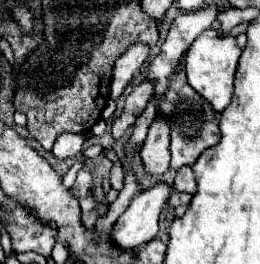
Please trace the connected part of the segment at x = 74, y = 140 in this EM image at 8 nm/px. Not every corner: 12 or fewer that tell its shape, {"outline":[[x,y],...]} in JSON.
{"outline":[[89,133],[59,135],[53,145],[57,159],[81,153]]}

